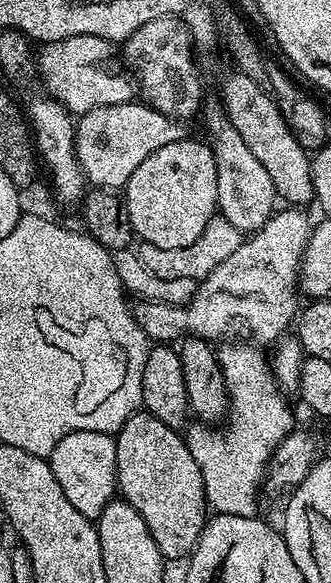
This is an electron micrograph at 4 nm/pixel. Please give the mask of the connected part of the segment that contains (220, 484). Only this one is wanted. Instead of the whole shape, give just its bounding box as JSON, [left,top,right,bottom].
[185,342,296,516]

